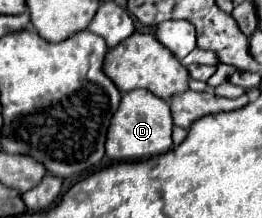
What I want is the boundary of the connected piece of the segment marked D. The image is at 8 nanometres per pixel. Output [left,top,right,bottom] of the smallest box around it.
[105,89,173,161]

